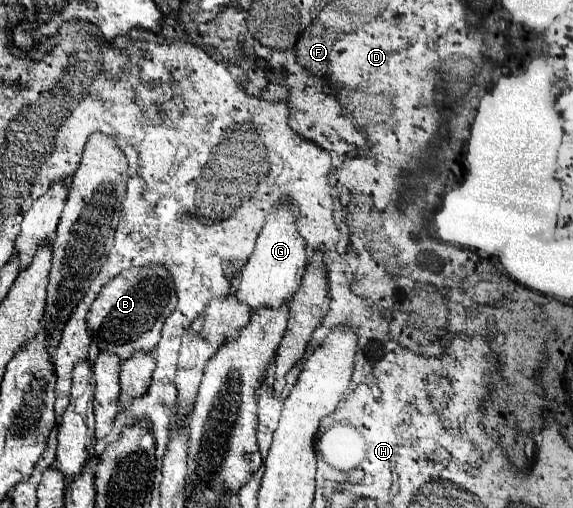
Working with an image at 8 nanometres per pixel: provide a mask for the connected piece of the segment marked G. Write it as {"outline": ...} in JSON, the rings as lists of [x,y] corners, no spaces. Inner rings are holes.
{"outline":[[[284,203],[284,207],[280,207],[276,213],[272,213],[258,235],[252,257],[242,269],[240,283],[236,285],[234,297],[240,303],[248,305],[252,313],[258,313],[260,309],[280,309],[300,289],[300,281],[308,261],[306,261],[304,239],[296,233],[296,227],[294,227],[296,215],[298,215],[296,207],[288,203]]]}

